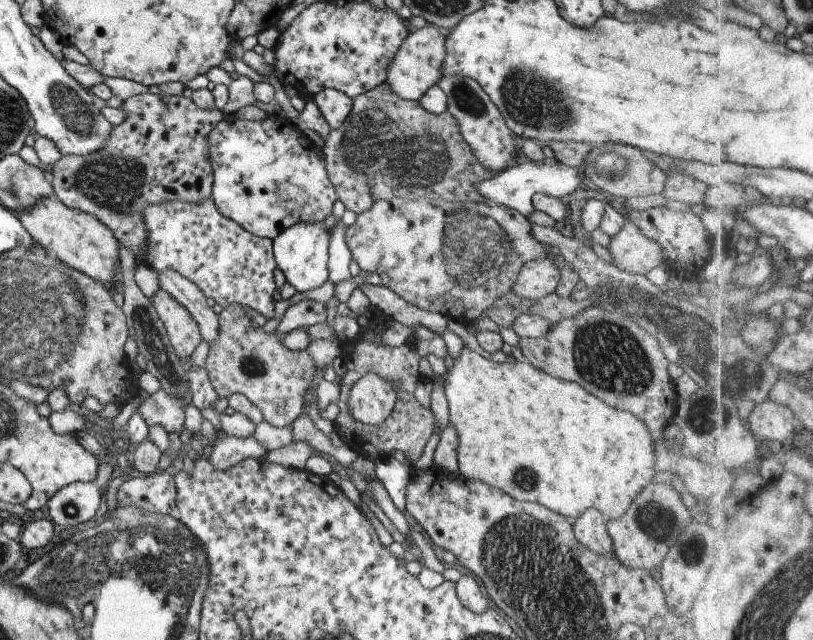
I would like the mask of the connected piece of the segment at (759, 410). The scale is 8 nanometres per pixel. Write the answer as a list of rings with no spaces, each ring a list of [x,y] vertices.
[[[770,399],[759,403],[748,419],[748,427],[759,442],[775,440],[781,444],[794,436],[796,423],[794,413],[787,406]]]

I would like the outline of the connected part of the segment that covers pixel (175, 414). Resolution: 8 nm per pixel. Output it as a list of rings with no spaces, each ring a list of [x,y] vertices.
[[[163,390],[156,397],[148,396],[137,408],[147,426],[160,424],[167,434],[175,431],[182,434],[184,423],[184,406],[179,398],[171,399]]]

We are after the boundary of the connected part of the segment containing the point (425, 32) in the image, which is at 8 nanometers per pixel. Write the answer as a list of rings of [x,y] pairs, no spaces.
[[[426,25],[424,28],[410,31],[391,61],[385,68],[384,82],[395,97],[417,101],[432,85],[440,80],[440,70],[444,58],[444,37],[437,28]]]

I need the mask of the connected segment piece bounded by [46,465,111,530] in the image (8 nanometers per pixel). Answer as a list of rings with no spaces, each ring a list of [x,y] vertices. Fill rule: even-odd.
[[[101,465],[94,482],[73,482],[59,488],[47,500],[49,520],[60,530],[78,526],[93,516],[101,502],[99,489],[111,476],[109,467]]]

